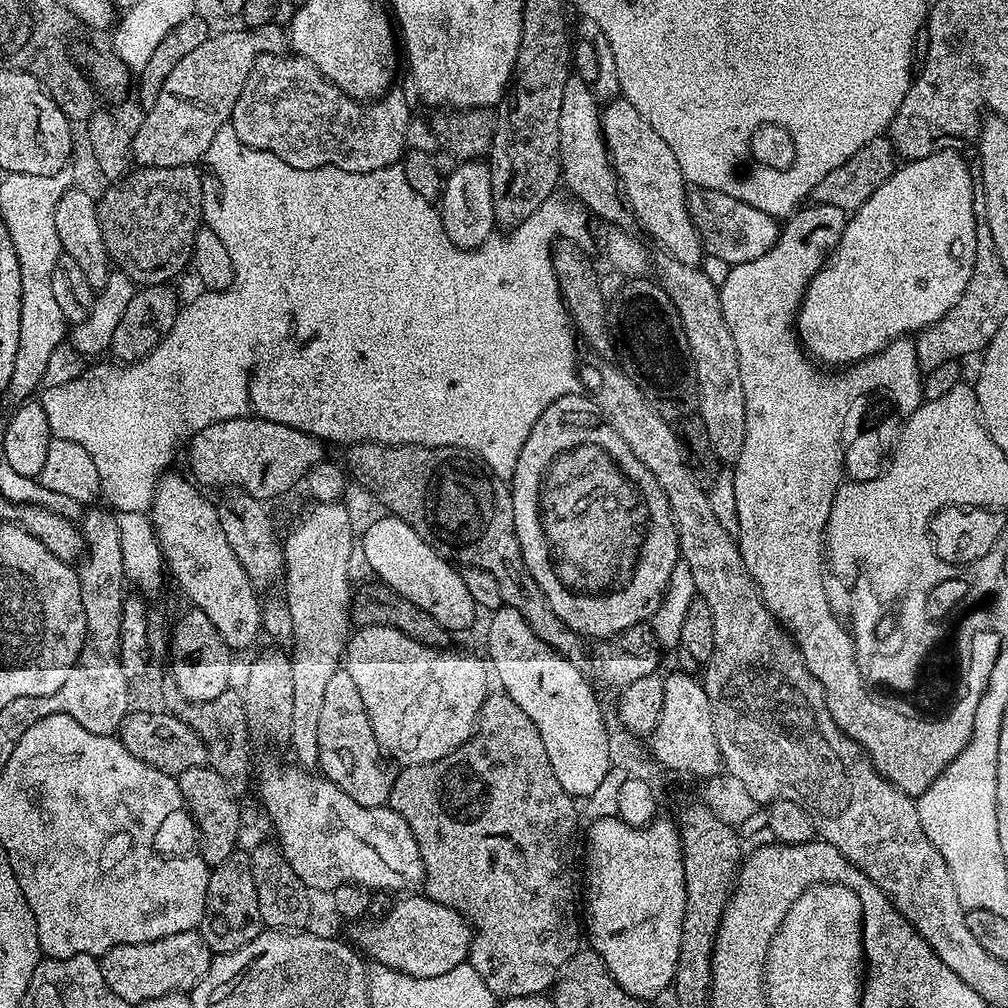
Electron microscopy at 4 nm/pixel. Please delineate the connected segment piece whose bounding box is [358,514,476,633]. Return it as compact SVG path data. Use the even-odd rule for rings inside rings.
M391 514L380 515L384 516L378 517L358 540L359 551L360 548L364 551L365 562L376 575L373 577L402 598L414 602L418 610L426 610L443 628L453 633L466 631L476 620L476 600L468 589L469 581L459 569L439 556L411 524Z

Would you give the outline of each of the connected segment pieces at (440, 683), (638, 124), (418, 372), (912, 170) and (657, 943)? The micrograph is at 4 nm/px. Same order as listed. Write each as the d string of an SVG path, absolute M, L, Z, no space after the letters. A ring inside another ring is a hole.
M390 626L356 628L349 635L346 671L350 678L354 678L358 694L362 694L362 706L366 706L366 714L370 718L374 738L378 738L380 743L380 751L397 765L429 764L438 758L446 758L446 754L461 748L478 727L472 721L472 716L482 710L484 701L480 696L484 693L485 682L490 680L489 669L483 659L480 661L476 656L463 656L460 652L452 651L438 648L425 651L412 644L411 636Z
M617 98L613 104L604 104L602 108L602 131L604 142L616 169L616 175L622 185L623 195L626 197L627 207L640 219L640 224L650 232L654 239L680 264L699 267L704 258L703 244L692 223L687 206L688 188L678 160L670 146L662 139L662 134L638 114L638 110L631 102Z
M228 122L221 125L217 133L214 134L214 140L210 142L209 149L206 150L202 159L203 167L208 171L208 216L212 220L212 224L216 224L216 231L220 236L225 236L225 241L229 243L229 252L233 252L232 259L236 260L238 267L238 279L236 289L228 292L228 296L219 295L212 296L204 302L197 303L195 307L188 308L177 321L170 324L170 327L165 331L162 342L158 345L150 355L145 356L143 360L125 363L123 366L116 366L116 374L110 376L101 376L102 388L106 392L108 402L114 402L112 408L114 412L120 412L120 418L128 418L130 414L130 424L132 424L132 438L126 438L128 444L124 444L126 448L120 448L120 454L124 454L124 468L118 468L120 474L124 476L124 480L148 480L148 484L124 484L124 480L120 480L120 484L116 484L116 492L113 492L108 497L112 508L120 504L120 500L124 500L124 496L132 496L132 500L136 500L136 496L151 496L154 498L156 493L156 484L160 481L164 468L168 464L168 455L177 447L177 437L186 437L193 430L202 430L214 423L221 423L228 419L238 419L240 417L248 418L255 413L259 419L270 420L275 423L288 425L302 432L316 437L328 444L344 444L343 446L351 446L360 443L380 443L387 444L388 447L430 447L438 449L455 448L464 452L476 454L479 461L485 466L485 469L495 478L502 481L511 481L513 471L517 466L518 455L521 454L522 446L525 445L526 439L530 436L530 430L534 428L534 423L542 416L542 412L546 410L546 406L552 405L558 398L569 396L569 390L575 387L574 372L572 372L572 344L570 344L570 336L568 330L564 328L566 318L556 294L556 284L550 272L550 264L548 264L548 249L560 238L560 232L567 229L572 223L571 220L579 221L581 219L580 212L582 208L575 199L567 198L568 200L556 200L549 198L544 200L538 206L536 212L530 214L525 220L525 226L509 233L502 233L499 237L491 238L480 244L479 248L463 249L457 246L454 242L450 242L449 235L446 230L442 230L443 219L438 216L433 216L432 209L428 208L424 202L428 198L421 189L409 180L408 175L404 173L403 167L393 166L383 168L377 172L347 172L341 168L311 168L310 170L298 170L294 166L290 166L286 162L282 162L282 158L278 158L272 152L263 152L257 148L246 146L238 138L238 134L232 129L232 125ZM140 452L152 452L152 460L136 460L136 456L140 456Z
M945 150L930 154L921 160L901 163L893 171L892 177L884 180L882 186L878 186L878 190L874 190L874 194L870 194L870 198L866 198L866 202L862 202L862 206L849 215L848 225L844 228L838 246L820 267L818 274L814 274L806 294L800 300L800 307L796 314L796 335L805 353L813 361L824 366L832 366L828 364L840 364L836 366L859 364L860 361L873 356L875 352L883 350L893 340L899 340L909 334L919 334L925 328L937 324L954 307L958 299L962 298L963 291L966 290L967 283L970 282L974 270L976 215L974 214L974 194L972 193L974 172L973 169L968 169L967 162L959 156L960 154L956 150Z
M615 815L604 816L596 820L588 828L588 845L582 848L582 864L588 867L588 920L586 916L586 936L592 939L591 951L597 952L602 962L608 967L608 973L636 1000L651 1002L655 996L660 996L664 991L673 987L678 966L678 950L682 942L682 918L686 910L686 878L684 877L684 855L680 845L680 830L675 823L668 820L653 819L652 823L645 824L642 828L632 828L625 820Z

